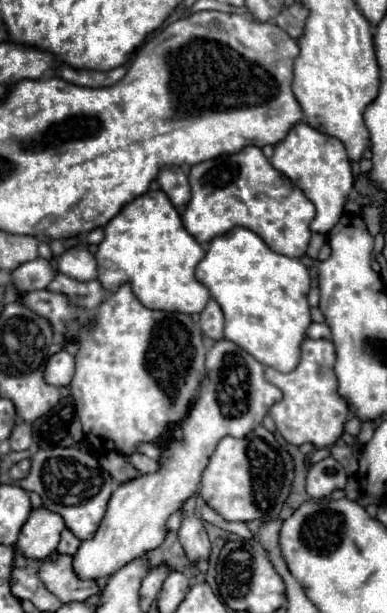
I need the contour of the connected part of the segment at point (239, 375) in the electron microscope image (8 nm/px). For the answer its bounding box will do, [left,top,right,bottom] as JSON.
[73,341,281,579]

